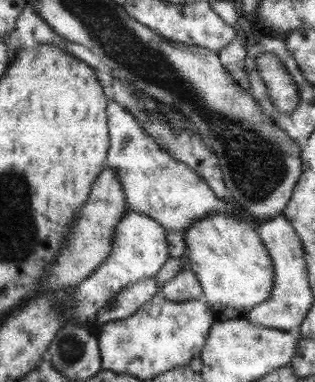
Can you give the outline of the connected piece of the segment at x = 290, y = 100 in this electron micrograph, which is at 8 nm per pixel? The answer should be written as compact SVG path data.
M263 53L257 57L257 73L263 80L265 88L269 92L271 102L275 104L277 112L291 114L297 108L299 91L295 81L289 72L279 72L279 68L273 66L273 58L277 55Z

